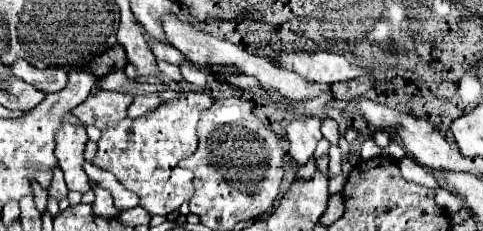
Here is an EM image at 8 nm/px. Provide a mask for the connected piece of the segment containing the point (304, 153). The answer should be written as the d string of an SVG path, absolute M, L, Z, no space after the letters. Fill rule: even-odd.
M298 117L288 123L286 127L286 137L290 141L288 153L298 165L308 163L308 159L314 155L314 149L322 139L320 123L322 121L316 117Z

